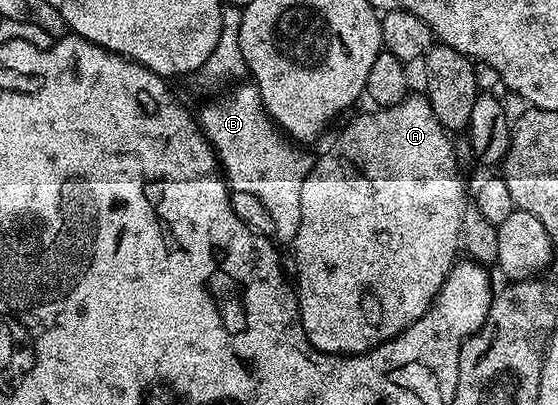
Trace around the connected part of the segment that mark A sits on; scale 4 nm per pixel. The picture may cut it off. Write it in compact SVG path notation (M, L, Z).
M420 93L407 94L406 98L400 100L398 103L391 102L388 107L383 111L374 111L371 115L362 115L359 119L354 119L342 132L338 135L338 140L323 153L319 159L313 160L308 177L304 181L304 189L300 189L300 229L296 233L292 250L294 250L294 271L298 274L298 283L296 279L296 294L298 296L298 315L302 319L302 328L311 343L317 351L323 351L326 355L363 355L366 351L371 351L373 347L378 347L382 343L387 343L390 339L396 338L398 334L404 329L408 329L408 325L412 325L417 321L421 315L429 309L433 303L435 296L438 295L438 290L444 285L444 281L448 277L448 273L454 268L456 260L460 255L460 240L462 238L462 218L468 208L466 202L466 187L462 184L462 175L458 172L458 159L454 156L454 147L450 144L451 136L448 134L447 129L442 126L442 123L437 119L436 113L433 112L432 105L430 104L427 96Z

